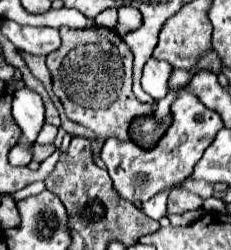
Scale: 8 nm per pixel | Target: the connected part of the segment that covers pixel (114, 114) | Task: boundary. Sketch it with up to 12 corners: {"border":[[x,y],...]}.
{"border":[[60,27],[46,57],[70,121],[128,141],[132,93],[114,29]]}

